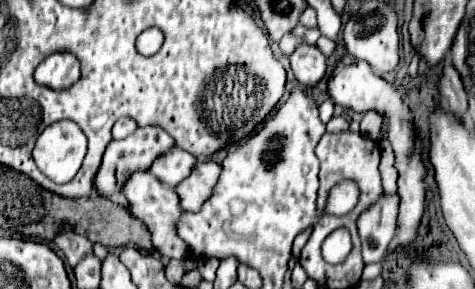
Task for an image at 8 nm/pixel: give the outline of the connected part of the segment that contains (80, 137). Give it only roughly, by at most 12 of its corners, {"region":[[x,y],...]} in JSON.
{"region":[[71,120],[47,126],[33,148],[57,184],[83,164],[85,134]]}

